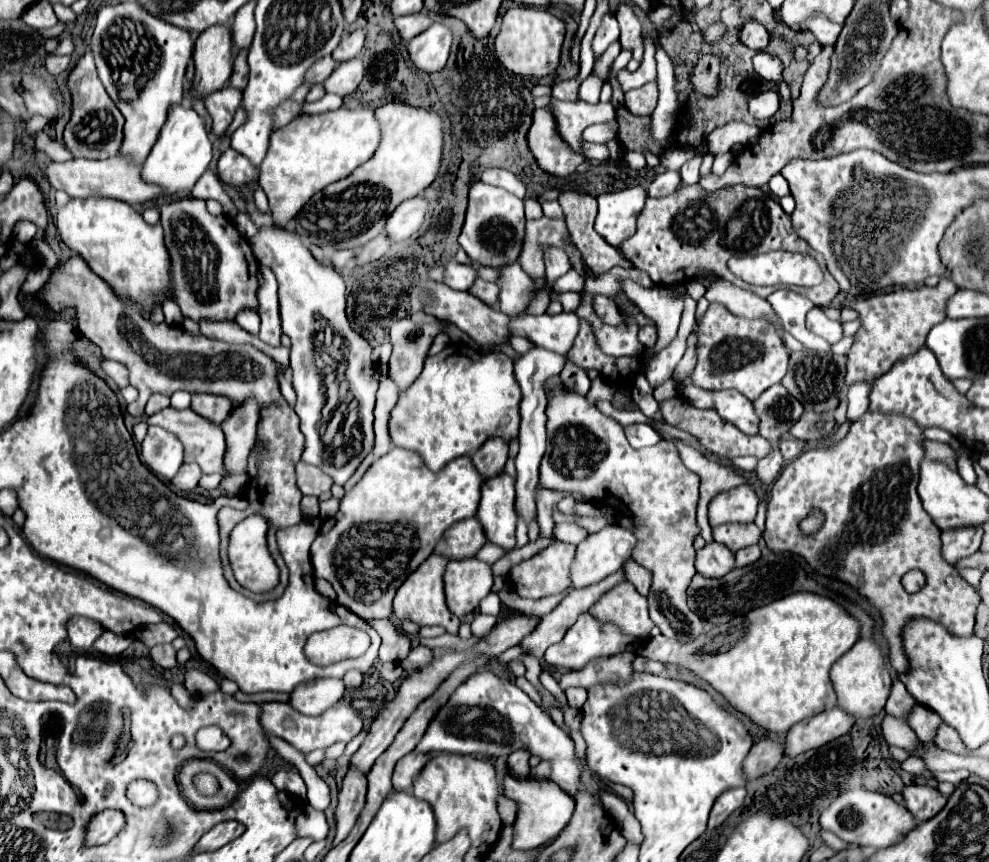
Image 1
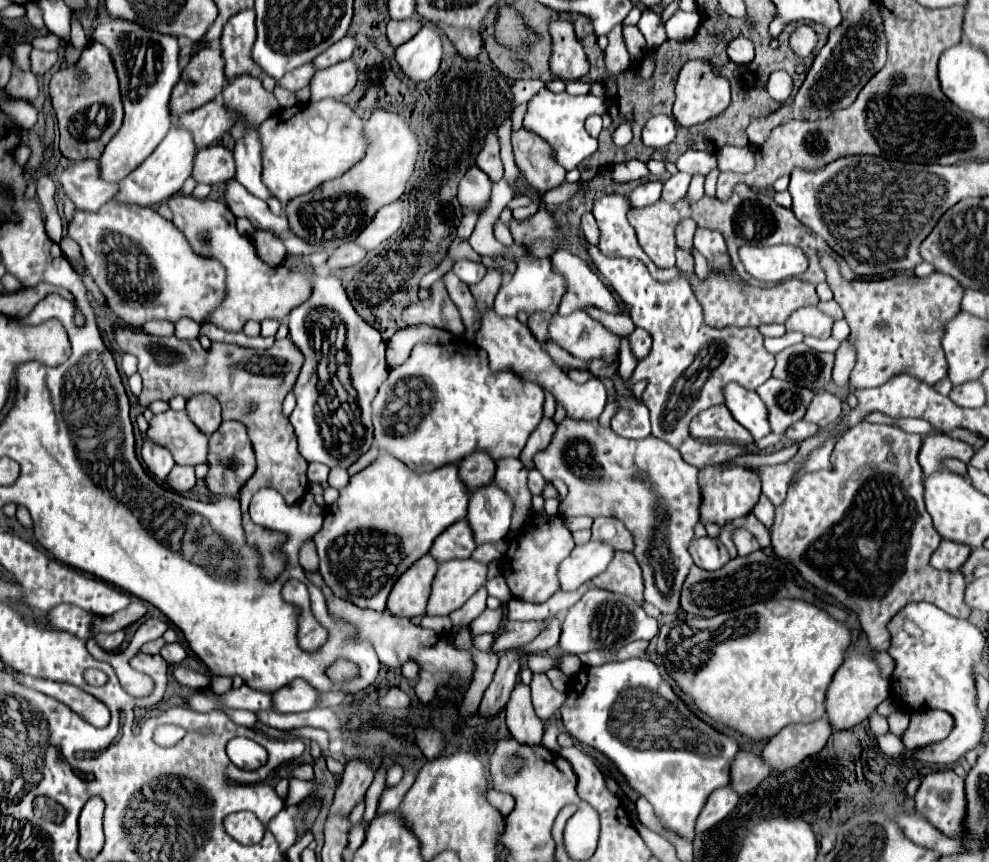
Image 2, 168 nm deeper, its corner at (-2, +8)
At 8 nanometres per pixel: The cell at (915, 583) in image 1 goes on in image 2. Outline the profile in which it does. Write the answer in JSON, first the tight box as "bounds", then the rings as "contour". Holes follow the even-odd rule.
{"bounds":[930,540,972,572],"contour":[[[942,540],[930,558],[930,566],[936,570],[952,570],[952,572],[960,570],[960,566],[966,562],[970,552],[972,552],[972,548],[966,544]]]}

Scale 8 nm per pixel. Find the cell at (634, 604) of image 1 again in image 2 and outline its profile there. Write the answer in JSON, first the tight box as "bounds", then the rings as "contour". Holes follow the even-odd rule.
{"bounds":[592,552,644,606],"contour":[[[616,552],[614,560],[606,568],[606,572],[596,576],[592,582],[594,582],[594,586],[598,586],[602,590],[630,596],[638,606],[642,606],[642,602],[644,602],[642,600],[642,592],[644,592],[642,572],[640,572],[640,566],[638,566],[634,554],[630,554],[630,552]]]}

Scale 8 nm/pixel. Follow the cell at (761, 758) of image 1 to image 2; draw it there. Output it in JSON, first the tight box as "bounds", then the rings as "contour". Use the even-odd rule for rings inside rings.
{"bounds":[730,752,770,794],"contour":[[[738,752],[738,756],[734,758],[730,786],[738,794],[746,794],[750,788],[758,786],[768,774],[770,774],[770,764],[762,758],[760,752]]]}

